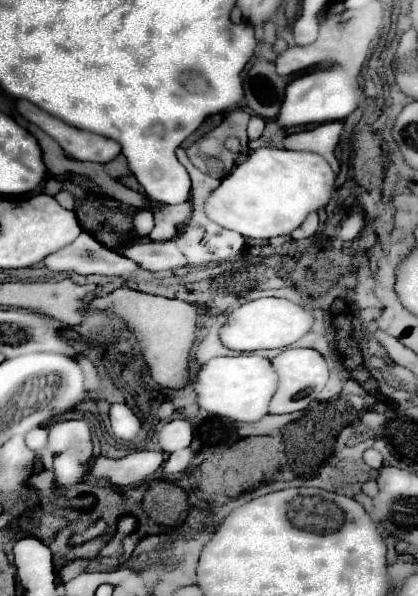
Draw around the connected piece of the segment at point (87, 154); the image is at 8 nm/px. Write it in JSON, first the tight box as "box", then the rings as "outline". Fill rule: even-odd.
{"box":[16,99,120,163],"outline":[[[24,99],[16,101],[16,109],[28,121],[32,121],[42,131],[46,131],[52,139],[56,139],[60,143],[60,147],[78,161],[108,163],[120,153],[120,147],[114,141],[110,141],[102,135],[96,135],[96,133],[86,133],[86,131],[74,129],[74,127],[66,125],[64,121],[48,115],[46,111],[42,111],[40,107],[36,107],[30,101],[24,101]]]}

